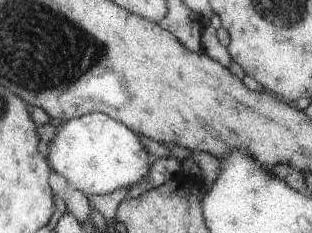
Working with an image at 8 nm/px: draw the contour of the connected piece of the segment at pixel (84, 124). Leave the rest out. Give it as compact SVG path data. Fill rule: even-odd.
M90 113L66 123L64 121L49 148L51 168L88 197L105 195L122 187L131 188L148 179L153 161L145 144L133 130L104 113Z

